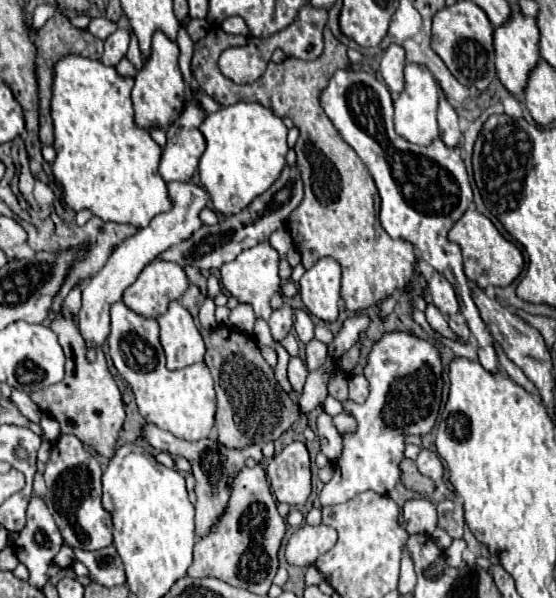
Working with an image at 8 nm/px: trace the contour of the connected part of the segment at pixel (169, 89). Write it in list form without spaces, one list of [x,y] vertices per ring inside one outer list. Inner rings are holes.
[[[156,31],[152,37],[152,51],[144,59],[142,69],[134,77],[134,89],[132,89],[132,101],[136,111],[136,121],[140,127],[162,127],[166,129],[182,111],[184,97],[186,97],[186,85],[182,79],[182,73],[178,69],[178,45],[176,41],[168,39],[162,31]]]

